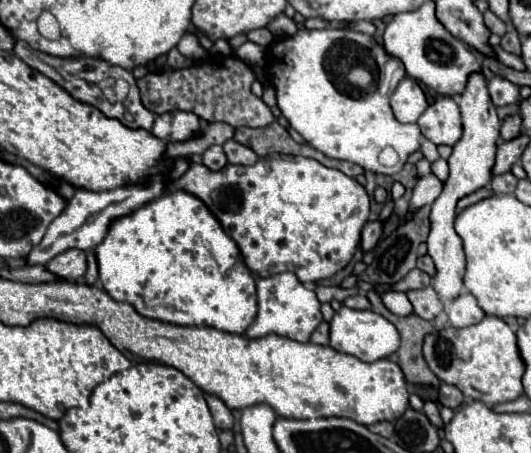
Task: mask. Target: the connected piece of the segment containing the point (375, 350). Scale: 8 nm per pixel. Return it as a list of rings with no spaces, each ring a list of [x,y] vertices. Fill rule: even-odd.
[[[341,307],[333,319],[331,319],[331,335],[329,335],[329,345],[335,351],[349,353],[365,363],[373,363],[379,359],[389,357],[393,351],[399,347],[399,335],[397,329],[383,317],[373,311],[357,311],[349,307]]]

